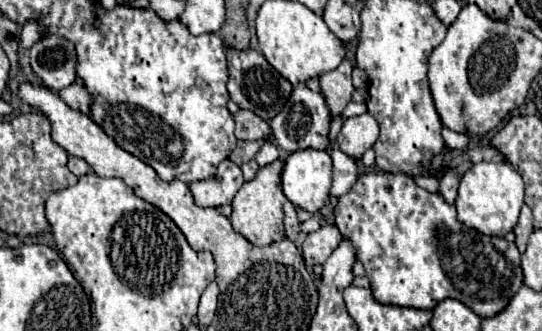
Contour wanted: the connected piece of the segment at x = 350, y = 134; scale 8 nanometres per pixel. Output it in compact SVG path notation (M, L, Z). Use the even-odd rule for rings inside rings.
M364 113L358 117L344 119L344 125L336 137L336 145L348 157L360 159L366 149L370 149L378 139L378 123L372 115Z

